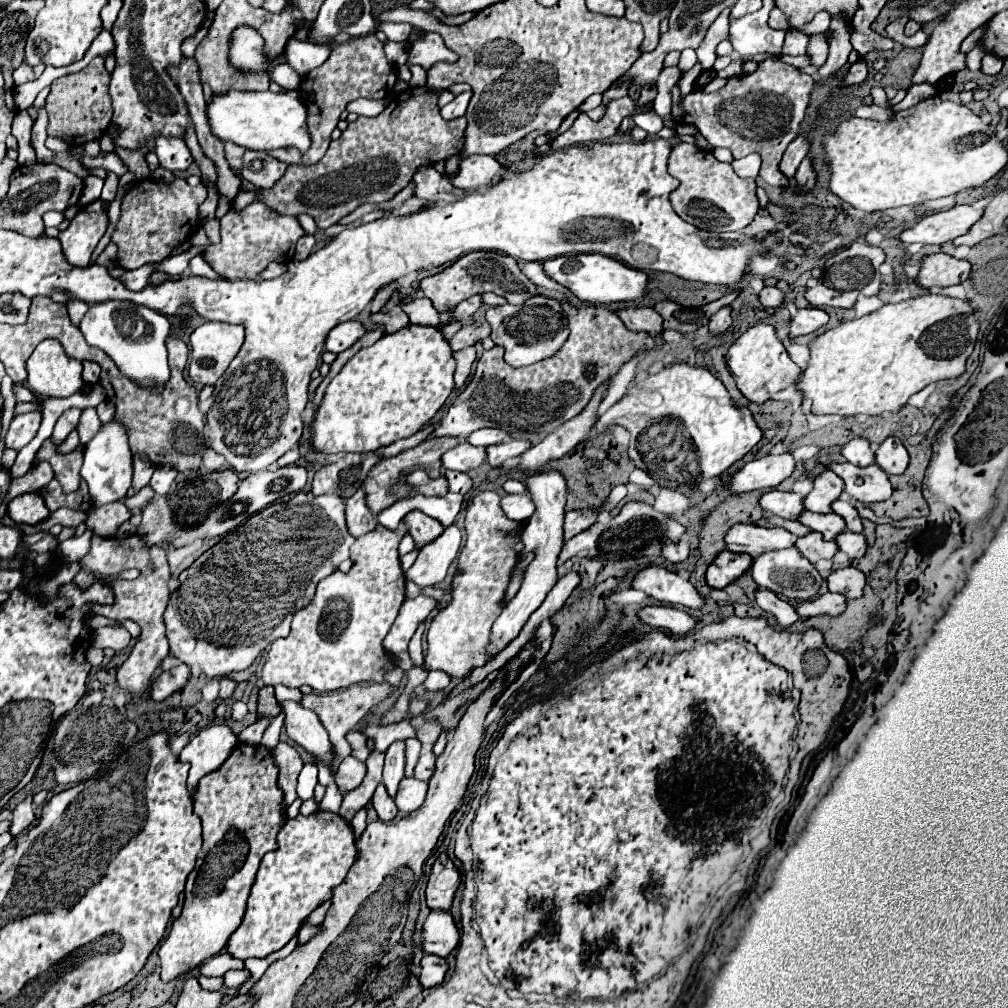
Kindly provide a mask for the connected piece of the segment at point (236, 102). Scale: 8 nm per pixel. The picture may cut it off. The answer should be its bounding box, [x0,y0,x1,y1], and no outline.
[206,90,310,152]

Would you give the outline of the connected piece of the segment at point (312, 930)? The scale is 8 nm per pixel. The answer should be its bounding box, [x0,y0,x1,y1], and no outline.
[298,926,322,946]

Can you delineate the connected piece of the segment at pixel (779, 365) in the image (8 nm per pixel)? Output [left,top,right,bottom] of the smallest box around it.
[726,324,800,404]

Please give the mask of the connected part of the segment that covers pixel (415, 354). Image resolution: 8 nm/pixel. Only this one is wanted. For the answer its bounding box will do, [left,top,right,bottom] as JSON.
[310,324,456,454]

